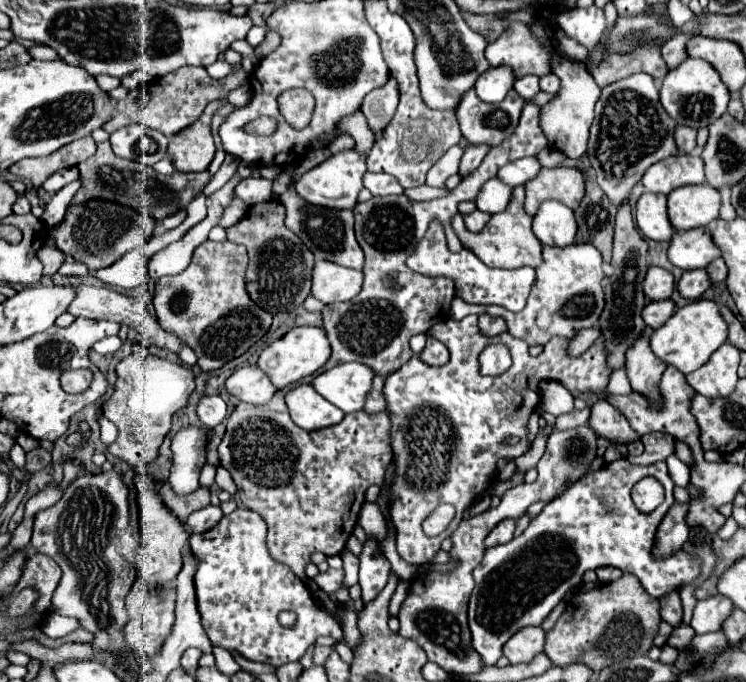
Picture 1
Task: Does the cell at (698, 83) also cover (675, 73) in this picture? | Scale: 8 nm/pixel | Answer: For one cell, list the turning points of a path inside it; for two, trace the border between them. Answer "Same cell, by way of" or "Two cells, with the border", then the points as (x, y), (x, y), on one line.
Same cell, by way of (686, 83)

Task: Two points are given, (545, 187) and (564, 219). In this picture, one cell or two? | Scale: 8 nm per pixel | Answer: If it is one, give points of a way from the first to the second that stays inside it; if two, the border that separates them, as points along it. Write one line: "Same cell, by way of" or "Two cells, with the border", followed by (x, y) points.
Two cells, with the border (533, 217), (537, 214), (542, 202), (545, 201), (555, 200), (573, 209)

